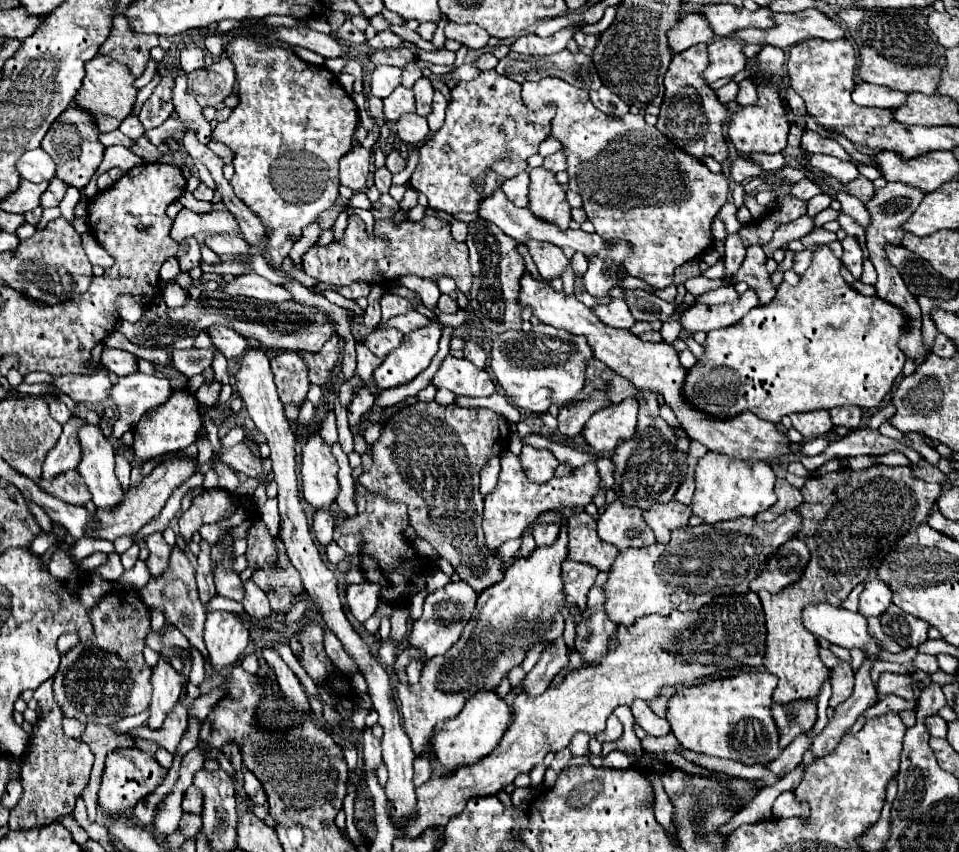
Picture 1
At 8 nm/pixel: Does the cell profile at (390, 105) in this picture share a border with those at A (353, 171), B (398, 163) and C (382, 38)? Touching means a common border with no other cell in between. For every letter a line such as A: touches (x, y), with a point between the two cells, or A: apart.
A: apart
B: apart
C: apart

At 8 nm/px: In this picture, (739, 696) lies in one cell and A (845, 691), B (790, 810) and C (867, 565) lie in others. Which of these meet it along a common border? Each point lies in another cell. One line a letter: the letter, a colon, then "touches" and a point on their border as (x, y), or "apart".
A: apart
B: apart
C: touches (775, 686)

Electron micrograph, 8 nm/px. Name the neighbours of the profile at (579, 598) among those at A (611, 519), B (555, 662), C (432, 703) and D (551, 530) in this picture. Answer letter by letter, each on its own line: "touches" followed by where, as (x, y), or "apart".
A: apart
B: apart
C: touches (562, 582)
D: apart

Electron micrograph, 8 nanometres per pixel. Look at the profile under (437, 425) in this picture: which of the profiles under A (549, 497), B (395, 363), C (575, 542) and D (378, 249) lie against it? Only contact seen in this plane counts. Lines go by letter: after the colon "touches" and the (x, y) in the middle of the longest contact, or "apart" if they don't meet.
A: touches (482, 527)
B: apart
C: apart
D: apart

